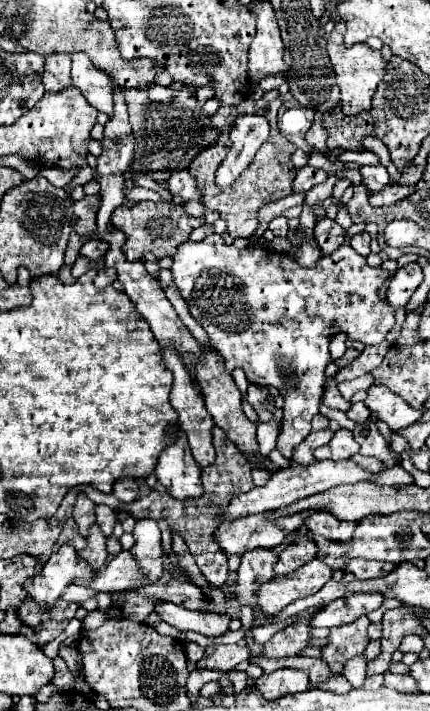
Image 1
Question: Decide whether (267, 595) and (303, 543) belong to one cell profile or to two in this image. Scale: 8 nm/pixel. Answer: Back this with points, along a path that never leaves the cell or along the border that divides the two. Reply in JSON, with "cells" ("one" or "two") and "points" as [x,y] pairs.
{"cells":"two","points":[[275,575],[289,575],[290,573],[297,571],[300,567],[306,565],[306,563],[309,563],[310,561],[313,561],[315,558],[317,558]]}

